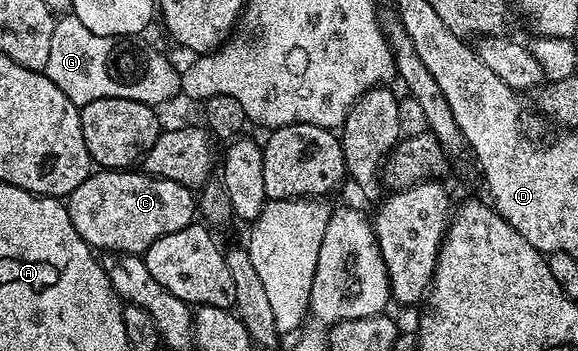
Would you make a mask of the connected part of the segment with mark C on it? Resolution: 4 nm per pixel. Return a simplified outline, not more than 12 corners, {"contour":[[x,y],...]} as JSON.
{"contour":[[92,172],[65,204],[92,249],[142,255],[197,217],[192,190]]}

